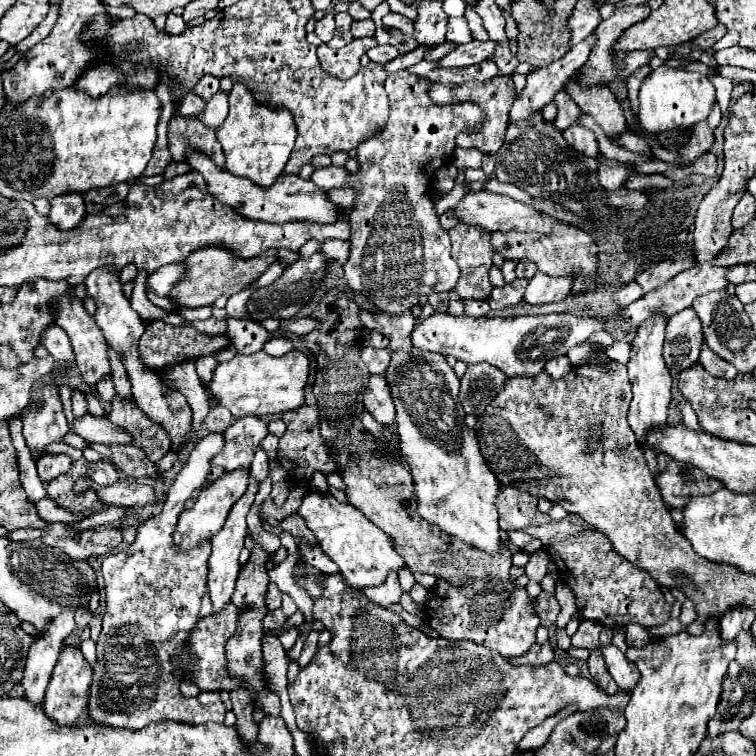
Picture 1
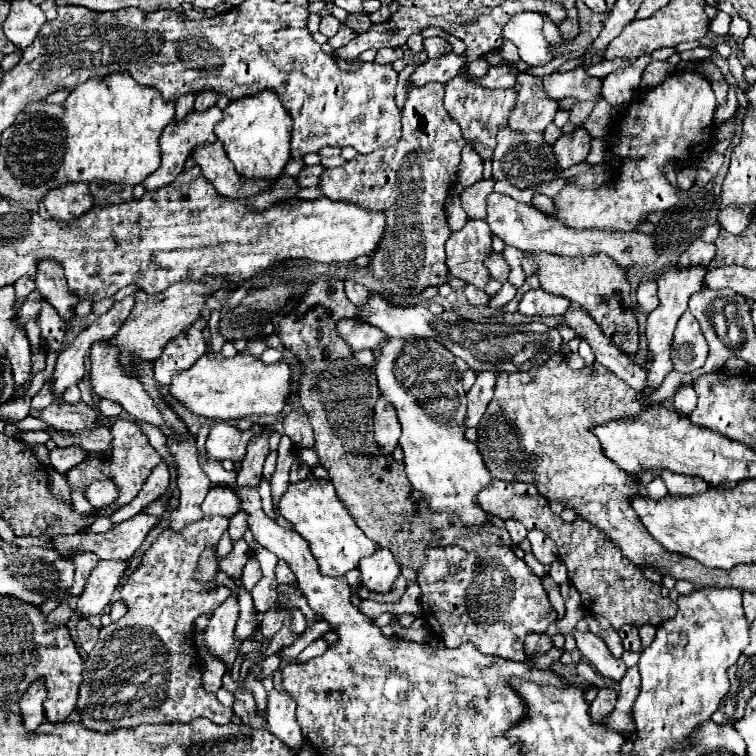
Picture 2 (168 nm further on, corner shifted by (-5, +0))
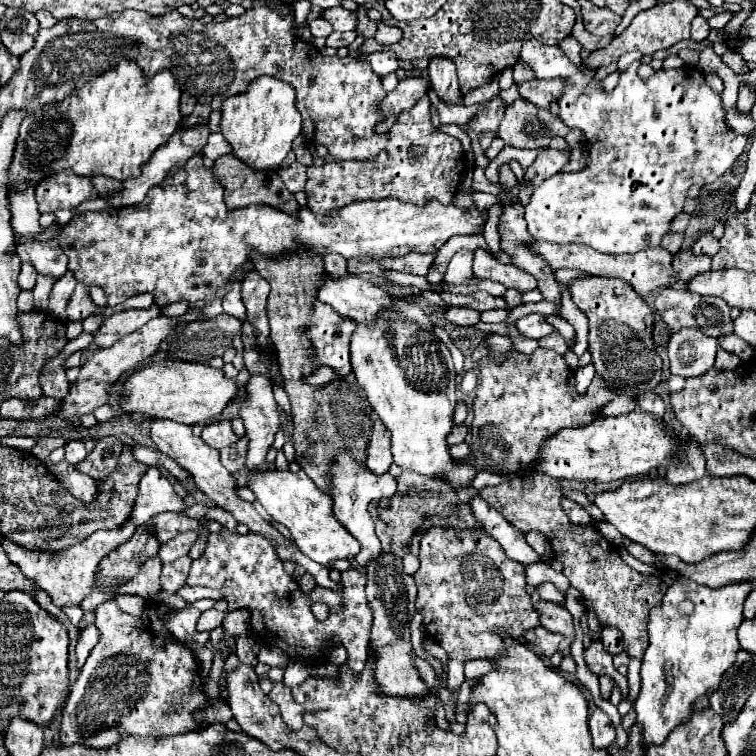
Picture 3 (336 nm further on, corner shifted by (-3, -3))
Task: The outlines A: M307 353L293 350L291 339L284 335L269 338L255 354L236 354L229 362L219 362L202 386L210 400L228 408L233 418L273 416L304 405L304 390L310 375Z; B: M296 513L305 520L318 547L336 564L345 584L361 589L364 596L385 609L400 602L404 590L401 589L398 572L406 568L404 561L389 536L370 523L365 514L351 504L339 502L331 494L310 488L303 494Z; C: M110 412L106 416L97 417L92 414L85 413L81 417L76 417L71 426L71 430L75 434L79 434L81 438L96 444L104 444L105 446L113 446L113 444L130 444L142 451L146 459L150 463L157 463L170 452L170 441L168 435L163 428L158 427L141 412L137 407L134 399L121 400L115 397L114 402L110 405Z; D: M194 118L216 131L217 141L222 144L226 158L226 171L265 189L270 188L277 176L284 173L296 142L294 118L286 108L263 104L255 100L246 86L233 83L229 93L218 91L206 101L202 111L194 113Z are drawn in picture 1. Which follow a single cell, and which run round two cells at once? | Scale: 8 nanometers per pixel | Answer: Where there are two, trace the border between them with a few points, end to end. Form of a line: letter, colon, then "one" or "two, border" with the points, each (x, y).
A: two, border (292, 349), (277, 356), (270, 355), (262, 350)
B: two, border (397, 572), (391, 571), (381, 583), (369, 585), (361, 589)
C: two, border (106, 416), (112, 423), (122, 427), (129, 434), (131, 442)
D: two, border (228, 93), (227, 114), (216, 130)

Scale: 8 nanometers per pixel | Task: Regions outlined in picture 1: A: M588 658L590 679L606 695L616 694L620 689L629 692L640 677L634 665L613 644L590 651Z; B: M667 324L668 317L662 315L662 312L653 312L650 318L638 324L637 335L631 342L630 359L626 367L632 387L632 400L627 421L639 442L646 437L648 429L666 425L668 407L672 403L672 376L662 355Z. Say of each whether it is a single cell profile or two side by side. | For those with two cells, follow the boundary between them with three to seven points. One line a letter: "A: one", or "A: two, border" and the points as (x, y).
A: two, border (598, 650), (608, 674), (619, 689)
B: one

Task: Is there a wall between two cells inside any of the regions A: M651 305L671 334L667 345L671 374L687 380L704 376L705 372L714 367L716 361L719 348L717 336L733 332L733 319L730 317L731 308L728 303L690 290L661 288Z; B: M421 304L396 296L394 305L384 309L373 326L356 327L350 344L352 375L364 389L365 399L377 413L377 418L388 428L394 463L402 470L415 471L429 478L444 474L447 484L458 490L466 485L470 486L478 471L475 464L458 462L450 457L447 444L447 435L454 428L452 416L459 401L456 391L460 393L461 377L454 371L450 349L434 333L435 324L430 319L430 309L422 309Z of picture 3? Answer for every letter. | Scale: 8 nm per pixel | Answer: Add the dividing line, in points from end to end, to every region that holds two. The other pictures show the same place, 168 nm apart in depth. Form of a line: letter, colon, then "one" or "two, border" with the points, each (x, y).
A: two, border (670, 333), (675, 332), (681, 327), (696, 327), (705, 334), (716, 337)
B: one

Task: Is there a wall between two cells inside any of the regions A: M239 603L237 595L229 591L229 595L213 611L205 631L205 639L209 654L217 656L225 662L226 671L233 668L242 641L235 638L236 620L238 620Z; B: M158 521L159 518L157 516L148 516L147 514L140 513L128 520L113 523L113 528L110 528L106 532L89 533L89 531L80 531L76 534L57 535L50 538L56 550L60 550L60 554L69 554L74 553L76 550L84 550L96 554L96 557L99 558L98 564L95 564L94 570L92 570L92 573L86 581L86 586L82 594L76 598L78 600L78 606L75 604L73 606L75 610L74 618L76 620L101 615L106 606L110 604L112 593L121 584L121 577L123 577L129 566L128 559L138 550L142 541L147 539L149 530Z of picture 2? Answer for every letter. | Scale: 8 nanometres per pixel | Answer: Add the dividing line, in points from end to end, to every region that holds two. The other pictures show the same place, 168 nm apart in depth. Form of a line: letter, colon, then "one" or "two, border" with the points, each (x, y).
A: one
B: two, border (99, 560), (123, 559), (127, 562)

